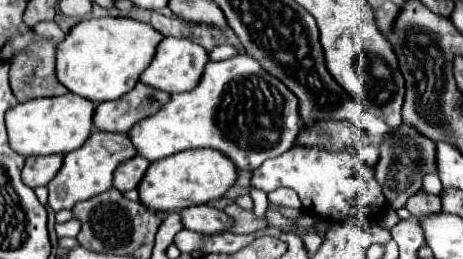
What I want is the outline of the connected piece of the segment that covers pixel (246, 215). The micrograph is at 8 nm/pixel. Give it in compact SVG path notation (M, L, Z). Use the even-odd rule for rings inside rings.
M229 205L225 209L225 213L229 213L231 217L235 217L239 221L239 225L235 225L235 229L231 229L233 233L255 233L259 229L267 229L269 227L269 221L255 217L253 211L241 209L239 205Z

